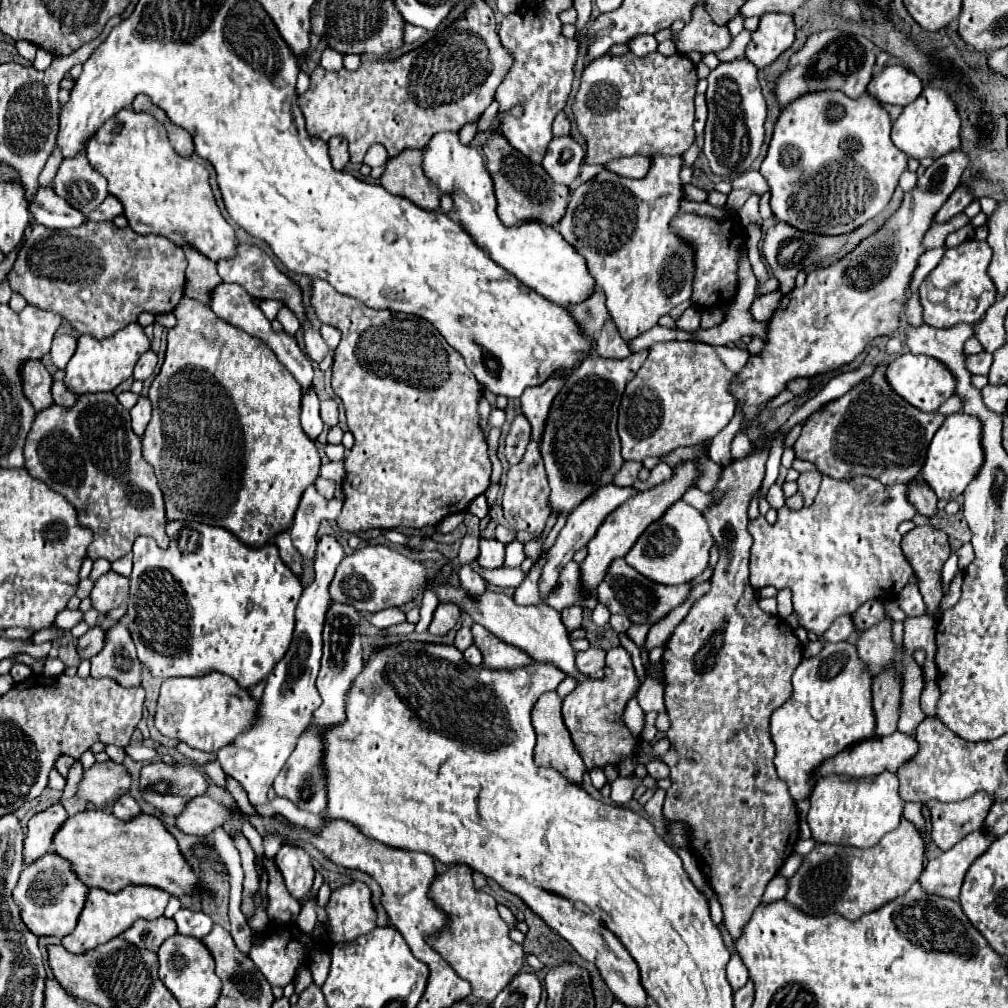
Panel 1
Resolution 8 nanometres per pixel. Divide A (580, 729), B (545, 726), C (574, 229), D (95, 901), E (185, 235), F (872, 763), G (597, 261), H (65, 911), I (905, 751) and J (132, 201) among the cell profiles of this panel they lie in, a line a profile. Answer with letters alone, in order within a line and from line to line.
A
B
C G
D
E J
F I
H

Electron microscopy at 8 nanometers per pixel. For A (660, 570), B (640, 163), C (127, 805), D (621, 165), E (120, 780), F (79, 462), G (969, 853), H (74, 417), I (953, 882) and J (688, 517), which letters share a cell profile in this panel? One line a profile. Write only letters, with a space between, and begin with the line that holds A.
A J
B D
C
E
F H
G I

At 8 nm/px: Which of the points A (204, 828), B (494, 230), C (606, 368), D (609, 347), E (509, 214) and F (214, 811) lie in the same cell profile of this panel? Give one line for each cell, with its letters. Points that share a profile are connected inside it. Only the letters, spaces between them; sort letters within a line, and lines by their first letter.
A F
B
C
D
E

